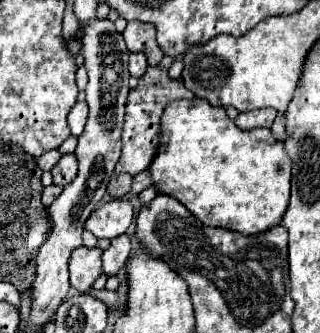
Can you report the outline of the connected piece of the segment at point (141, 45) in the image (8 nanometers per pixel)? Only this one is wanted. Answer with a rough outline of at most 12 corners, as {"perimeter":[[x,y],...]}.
{"perimeter":[[127,23],[123,33],[129,51],[141,51],[151,67],[163,59],[155,27]]}

